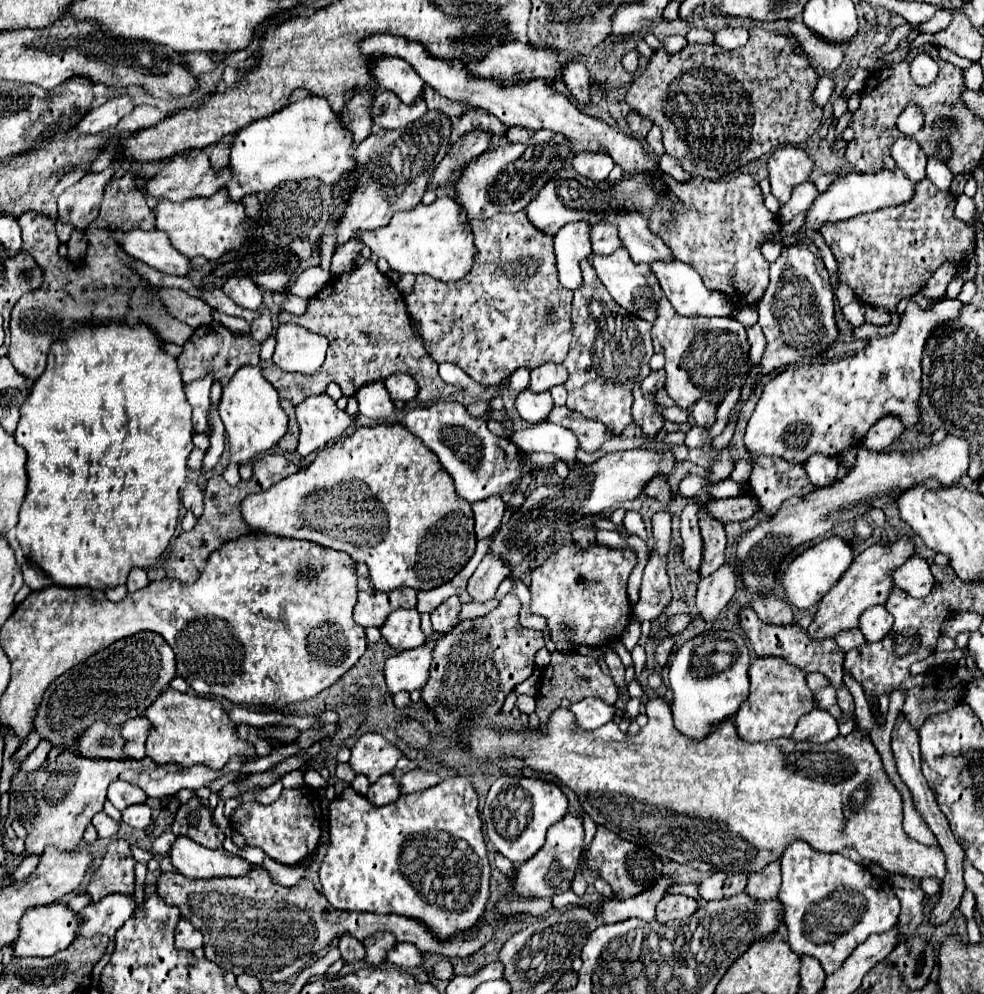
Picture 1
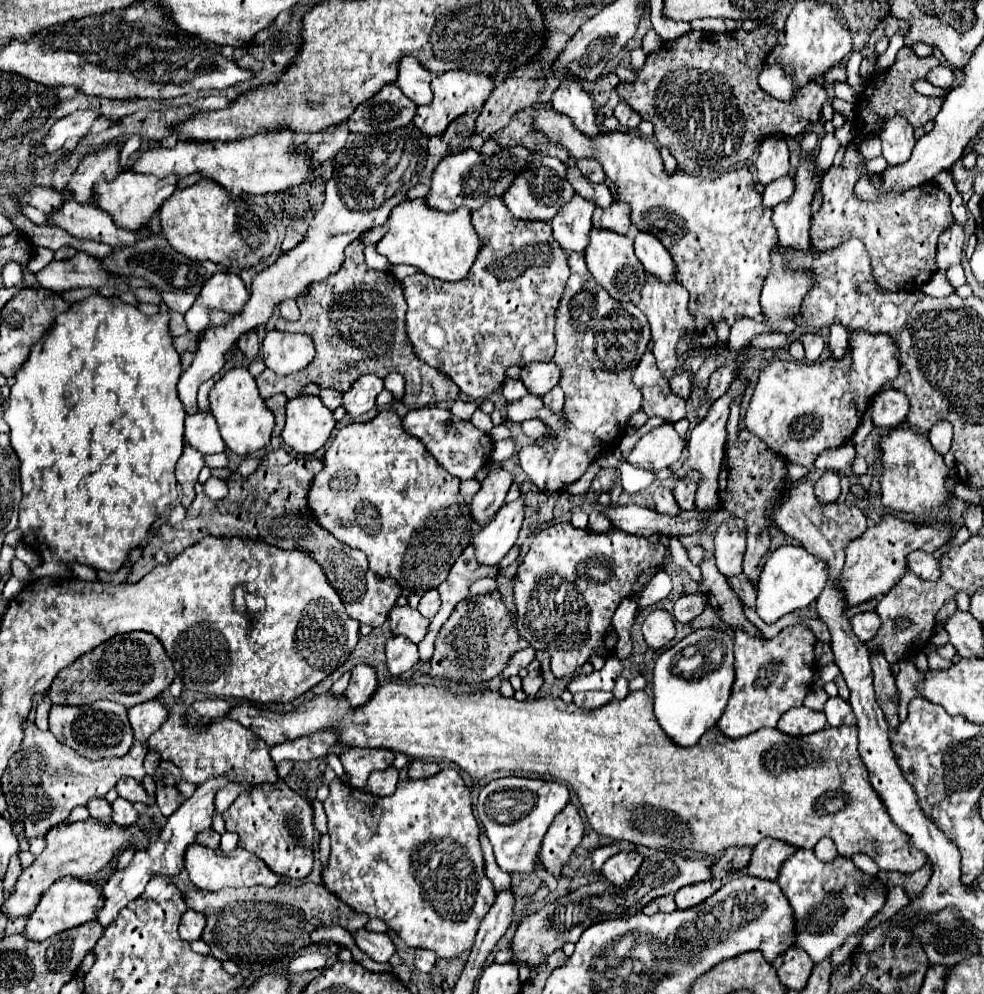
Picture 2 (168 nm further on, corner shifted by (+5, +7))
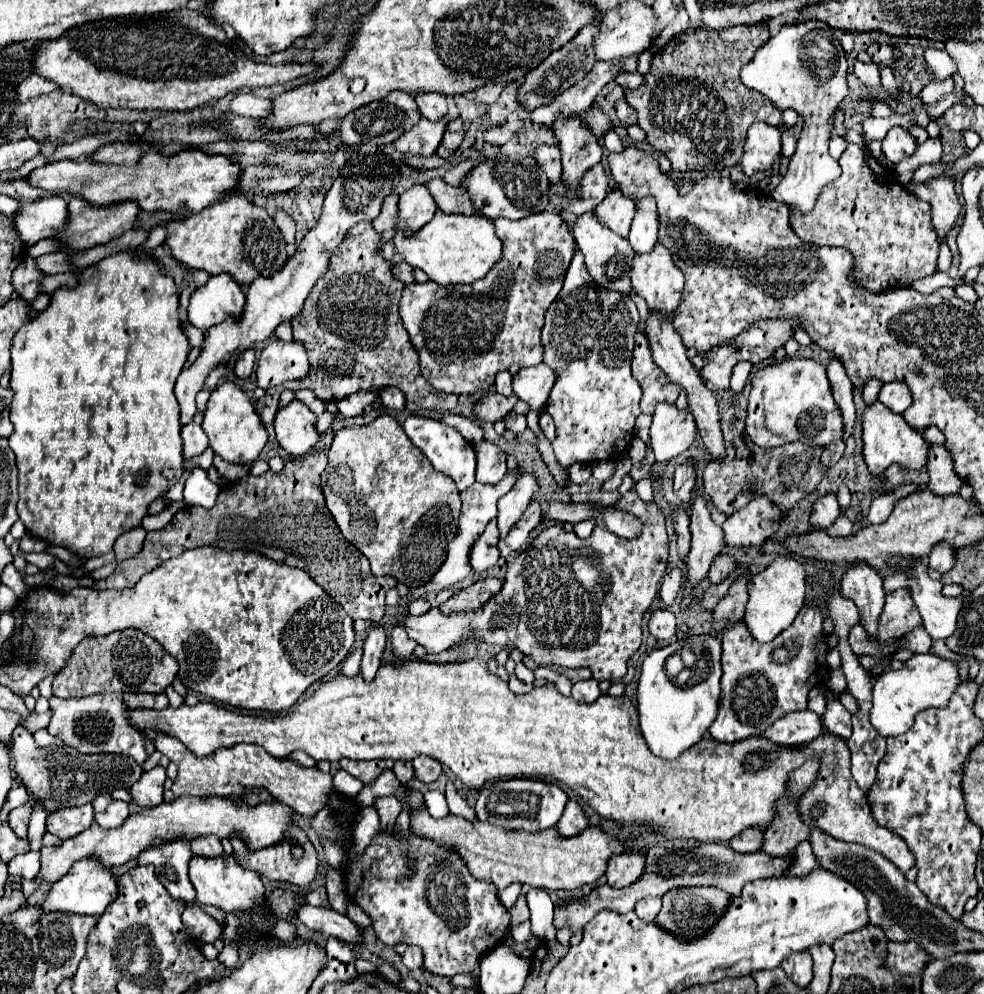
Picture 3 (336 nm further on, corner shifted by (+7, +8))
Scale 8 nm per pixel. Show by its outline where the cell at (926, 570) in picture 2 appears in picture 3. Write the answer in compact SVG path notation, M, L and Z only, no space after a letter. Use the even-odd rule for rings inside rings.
M938 542L932 548L928 560L930 560L930 568L934 568L938 572L948 572L954 566L954 548L950 548L948 544Z

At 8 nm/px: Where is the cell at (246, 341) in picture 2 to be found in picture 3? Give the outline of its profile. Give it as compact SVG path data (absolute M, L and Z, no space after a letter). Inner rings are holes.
M248 348L242 354L238 354L236 364L234 364L234 374L238 378L250 378L252 374L252 366L254 366L254 350Z

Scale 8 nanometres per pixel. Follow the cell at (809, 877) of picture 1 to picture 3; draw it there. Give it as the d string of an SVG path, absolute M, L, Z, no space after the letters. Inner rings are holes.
M804 840L802 844L798 844L798 848L794 850L794 864L788 870L788 876L802 876L812 872L814 868L820 868L820 864L816 862L810 844Z

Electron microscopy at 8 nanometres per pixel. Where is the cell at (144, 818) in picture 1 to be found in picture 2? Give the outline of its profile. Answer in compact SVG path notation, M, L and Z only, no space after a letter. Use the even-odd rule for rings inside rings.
M118 797L118 799L112 803L112 819L114 819L116 825L128 827L128 825L136 823L138 811L134 809L134 805L132 805L130 801L124 801L122 797Z

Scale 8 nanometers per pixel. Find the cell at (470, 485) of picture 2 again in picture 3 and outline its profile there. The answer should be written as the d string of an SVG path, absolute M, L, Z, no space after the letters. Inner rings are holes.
M492 520L483 534L474 543L470 551L470 566L477 572L486 572L493 567L500 558L497 548L499 541L498 524Z

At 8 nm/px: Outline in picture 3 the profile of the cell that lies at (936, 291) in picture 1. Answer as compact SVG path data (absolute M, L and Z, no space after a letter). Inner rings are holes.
M936 176L922 184L906 186L916 198L932 204L932 222L940 238L946 238L948 230L960 216L960 202L954 190L954 180L950 176Z

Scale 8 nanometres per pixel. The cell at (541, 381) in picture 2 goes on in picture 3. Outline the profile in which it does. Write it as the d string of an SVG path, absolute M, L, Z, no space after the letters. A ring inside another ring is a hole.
M538 364L538 366L530 366L530 368L520 368L520 372L512 378L512 388L514 394L530 404L530 412L528 412L528 428L536 434L536 438L542 438L544 432L540 430L538 424L538 410L546 404L548 394L554 386L554 372L546 366L546 364Z

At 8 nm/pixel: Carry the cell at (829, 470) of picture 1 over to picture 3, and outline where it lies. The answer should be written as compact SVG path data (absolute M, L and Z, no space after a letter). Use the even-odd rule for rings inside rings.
M826 494L820 496L814 506L812 506L812 514L810 514L810 526L812 528L830 528L830 524L834 524L834 520L840 516L840 506L836 502L834 494Z

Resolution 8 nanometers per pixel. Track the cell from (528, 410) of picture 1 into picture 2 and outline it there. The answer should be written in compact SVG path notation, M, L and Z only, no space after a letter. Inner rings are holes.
M506 379L502 391L504 391L504 397L508 403L520 401L520 397L528 395L528 389L524 389L524 383L520 379Z

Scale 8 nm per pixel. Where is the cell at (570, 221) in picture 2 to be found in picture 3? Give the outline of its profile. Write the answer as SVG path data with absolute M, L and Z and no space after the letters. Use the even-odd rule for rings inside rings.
M578 116L570 120L560 118L554 124L554 136L560 140L562 166L564 166L562 178L574 190L584 172L592 164L600 162L602 148L596 136L578 120Z

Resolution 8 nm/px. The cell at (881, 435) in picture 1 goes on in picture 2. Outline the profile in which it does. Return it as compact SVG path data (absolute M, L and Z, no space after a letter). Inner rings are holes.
M882 391L868 409L872 425L878 431L890 431L898 427L908 413L908 399L900 391Z

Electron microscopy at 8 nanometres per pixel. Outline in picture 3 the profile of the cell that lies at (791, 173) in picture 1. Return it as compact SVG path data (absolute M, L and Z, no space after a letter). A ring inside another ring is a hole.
M754 122L748 128L744 154L740 160L742 172L750 178L752 174L766 172L780 158L780 130L766 122Z

